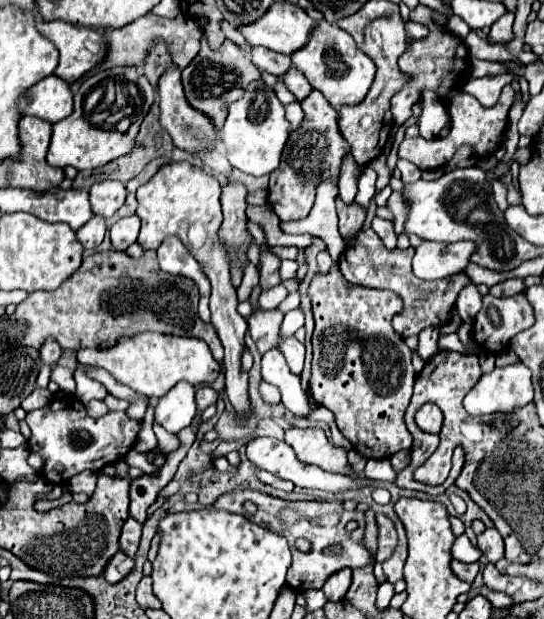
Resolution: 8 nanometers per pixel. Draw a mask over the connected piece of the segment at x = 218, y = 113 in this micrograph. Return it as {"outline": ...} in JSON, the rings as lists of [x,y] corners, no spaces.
{"outline":[[[203,35],[201,51],[183,71],[183,87],[185,87],[187,101],[195,109],[209,113],[209,117],[213,117],[217,127],[221,127],[227,117],[229,103],[235,101],[237,97],[241,97],[241,93],[243,93],[241,85],[247,85],[249,81],[257,79],[257,75],[259,75],[259,69],[247,59],[247,55],[231,39],[225,39],[219,49],[211,49],[207,43],[207,37]]]}

